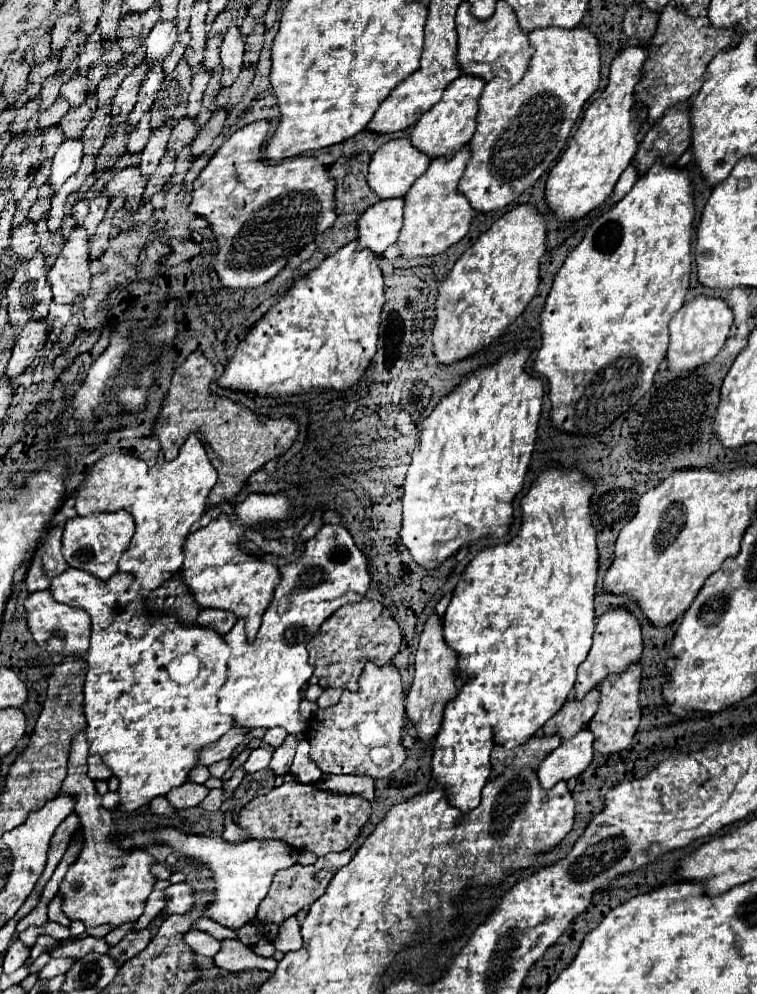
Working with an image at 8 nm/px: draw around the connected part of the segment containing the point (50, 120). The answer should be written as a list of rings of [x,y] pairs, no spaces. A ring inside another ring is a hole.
[[[61,96],[55,100],[55,104],[43,112],[39,112],[39,124],[41,126],[55,126],[69,110],[69,104],[67,100],[63,100]]]

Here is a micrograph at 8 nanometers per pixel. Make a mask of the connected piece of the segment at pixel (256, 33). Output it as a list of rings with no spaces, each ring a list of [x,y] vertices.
[[[257,22],[251,36],[245,38],[245,66],[255,66],[257,60],[259,60],[259,52],[261,52],[261,46],[263,46],[263,34],[265,34],[265,28],[263,28],[263,22]]]

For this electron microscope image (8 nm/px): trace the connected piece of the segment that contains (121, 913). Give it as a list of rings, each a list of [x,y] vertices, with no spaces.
[[[77,734],[71,742],[67,778],[61,792],[69,794],[75,800],[75,814],[85,828],[85,848],[81,850],[79,858],[69,866],[59,886],[59,894],[63,896],[63,912],[69,920],[81,920],[85,922],[85,926],[111,924],[115,928],[123,922],[135,922],[141,916],[143,904],[155,884],[155,878],[149,872],[149,866],[155,862],[155,858],[143,850],[137,850],[133,852],[133,858],[129,862],[123,860],[127,852],[113,842],[115,828],[111,812],[101,806],[101,794],[97,794],[95,782],[87,778],[87,750],[89,744],[85,734]]]

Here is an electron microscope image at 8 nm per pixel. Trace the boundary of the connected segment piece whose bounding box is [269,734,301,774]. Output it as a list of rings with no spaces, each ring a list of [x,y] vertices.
[[[289,734],[289,736],[285,738],[285,742],[283,742],[279,748],[275,748],[273,758],[271,758],[271,764],[269,764],[275,774],[287,774],[287,772],[289,772],[299,742],[301,742],[301,736]]]

